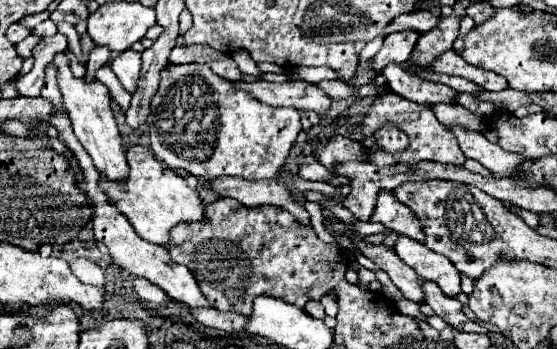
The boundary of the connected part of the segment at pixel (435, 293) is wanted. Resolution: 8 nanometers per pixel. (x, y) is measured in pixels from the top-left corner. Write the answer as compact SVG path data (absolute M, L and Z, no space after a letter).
M424 281L422 283L422 289L426 293L426 303L434 309L434 313L438 317L442 317L446 323L450 323L454 329L458 331L474 331L474 333L488 333L490 329L482 327L480 323L476 321L470 321L464 311L462 311L462 303L458 299L452 299L452 297L446 297L436 283L430 283L430 281Z

